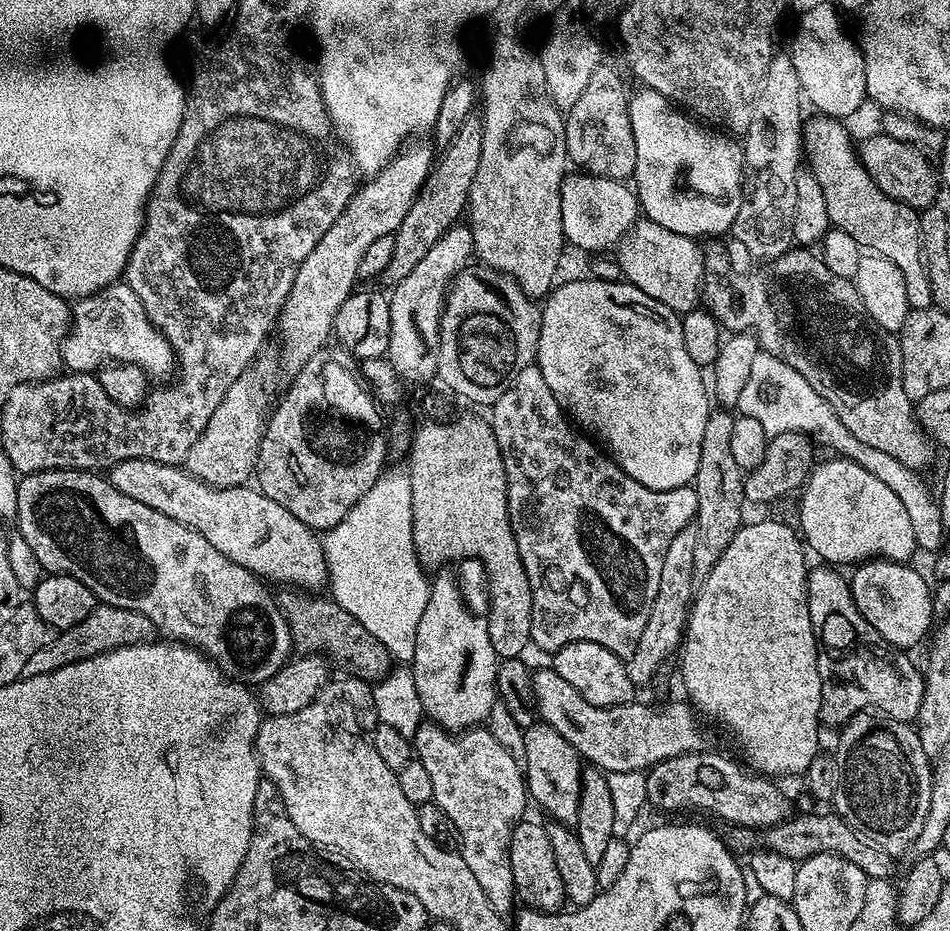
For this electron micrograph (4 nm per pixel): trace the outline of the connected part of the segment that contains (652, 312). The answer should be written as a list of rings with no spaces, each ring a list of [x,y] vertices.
[[[597,278],[587,279],[568,280],[565,284],[563,282],[557,283],[543,301],[540,313],[540,337],[536,342],[535,359],[535,363],[539,364],[542,370],[542,378],[546,378],[546,386],[552,391],[552,397],[560,403],[561,409],[569,417],[576,417],[575,423],[577,425],[584,424],[585,429],[583,428],[583,431],[595,437],[601,445],[608,444],[609,449],[607,448],[607,451],[611,453],[616,463],[623,468],[627,476],[642,482],[642,486],[654,490],[685,487],[689,482],[695,481],[696,478],[700,443],[710,413],[710,406],[708,406],[708,400],[710,404],[710,392],[706,387],[705,373],[693,362],[690,354],[686,354],[686,342],[682,342],[681,317],[662,302],[650,298],[650,294],[642,294],[642,290],[638,290],[632,284],[627,282],[612,283]]]

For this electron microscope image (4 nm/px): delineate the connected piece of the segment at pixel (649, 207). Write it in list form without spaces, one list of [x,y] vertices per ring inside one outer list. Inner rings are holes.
[[[641,87],[639,91],[631,93],[628,113],[636,143],[634,188],[643,215],[674,234],[719,237],[719,232],[737,223],[742,212],[740,192],[745,167],[741,149],[703,132],[691,115],[677,110],[652,88]]]

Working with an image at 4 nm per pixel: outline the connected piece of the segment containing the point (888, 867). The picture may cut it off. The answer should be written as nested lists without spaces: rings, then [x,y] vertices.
[[[813,810],[807,814],[793,815],[791,820],[783,820],[781,824],[763,829],[762,836],[764,836],[763,847],[767,851],[777,852],[797,862],[829,852],[831,856],[841,856],[844,860],[854,862],[854,866],[858,866],[868,880],[887,880],[892,876],[893,859],[889,852],[882,850],[875,839],[856,831],[850,826],[850,822],[846,822],[832,810],[828,812]]]

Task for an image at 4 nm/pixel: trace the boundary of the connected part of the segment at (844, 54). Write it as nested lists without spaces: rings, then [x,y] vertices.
[[[831,3],[815,6],[814,10],[799,17],[796,41],[792,44],[792,68],[796,71],[795,83],[803,99],[817,109],[819,115],[843,118],[857,110],[866,100],[864,87],[863,51],[844,33],[840,25],[841,13]]]

